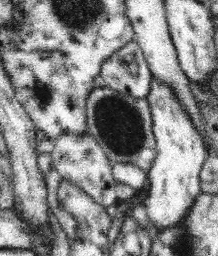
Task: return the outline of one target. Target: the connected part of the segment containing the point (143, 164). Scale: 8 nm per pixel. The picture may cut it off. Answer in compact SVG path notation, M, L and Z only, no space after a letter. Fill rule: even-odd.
M107 85L96 87L88 93L84 112L87 129L111 162L133 164L141 171L149 173L157 151L146 98L131 97Z

